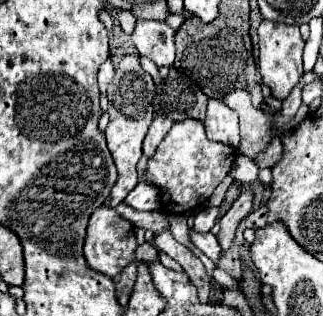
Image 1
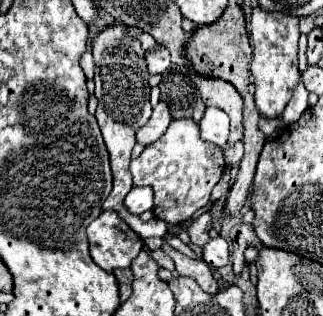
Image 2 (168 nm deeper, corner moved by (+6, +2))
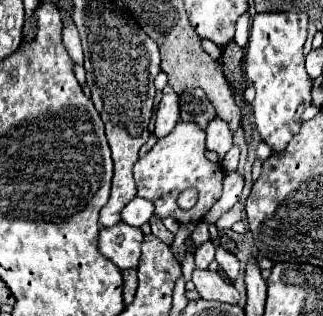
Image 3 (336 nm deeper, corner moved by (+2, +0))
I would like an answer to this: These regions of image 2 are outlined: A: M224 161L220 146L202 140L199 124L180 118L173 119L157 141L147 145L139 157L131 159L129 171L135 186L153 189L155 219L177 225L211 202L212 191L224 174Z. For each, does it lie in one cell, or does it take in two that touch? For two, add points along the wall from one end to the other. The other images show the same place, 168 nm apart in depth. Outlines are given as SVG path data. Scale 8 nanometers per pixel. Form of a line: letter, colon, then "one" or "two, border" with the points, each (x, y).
A: one

